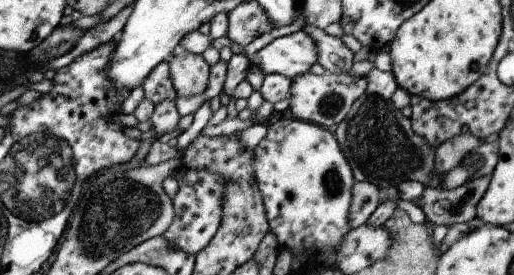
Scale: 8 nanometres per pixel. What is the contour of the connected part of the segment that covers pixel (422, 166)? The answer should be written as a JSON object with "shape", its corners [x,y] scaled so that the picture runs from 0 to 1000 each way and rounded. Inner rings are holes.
{"shape":[[[726,244],[708,276],[714,309],[708,335],[685,375],[669,433],[644,476],[661,535],[669,582],[679,596],[687,651],[693,662],[714,662],[735,684],[770,680],[782,658],[813,658],[829,680],[856,684],[856,665],[868,629],[842,625],[844,542],[837,538],[802,469],[798,433],[790,429],[763,378],[761,349],[770,327],[772,298],[767,273],[755,258],[737,258]]]}

